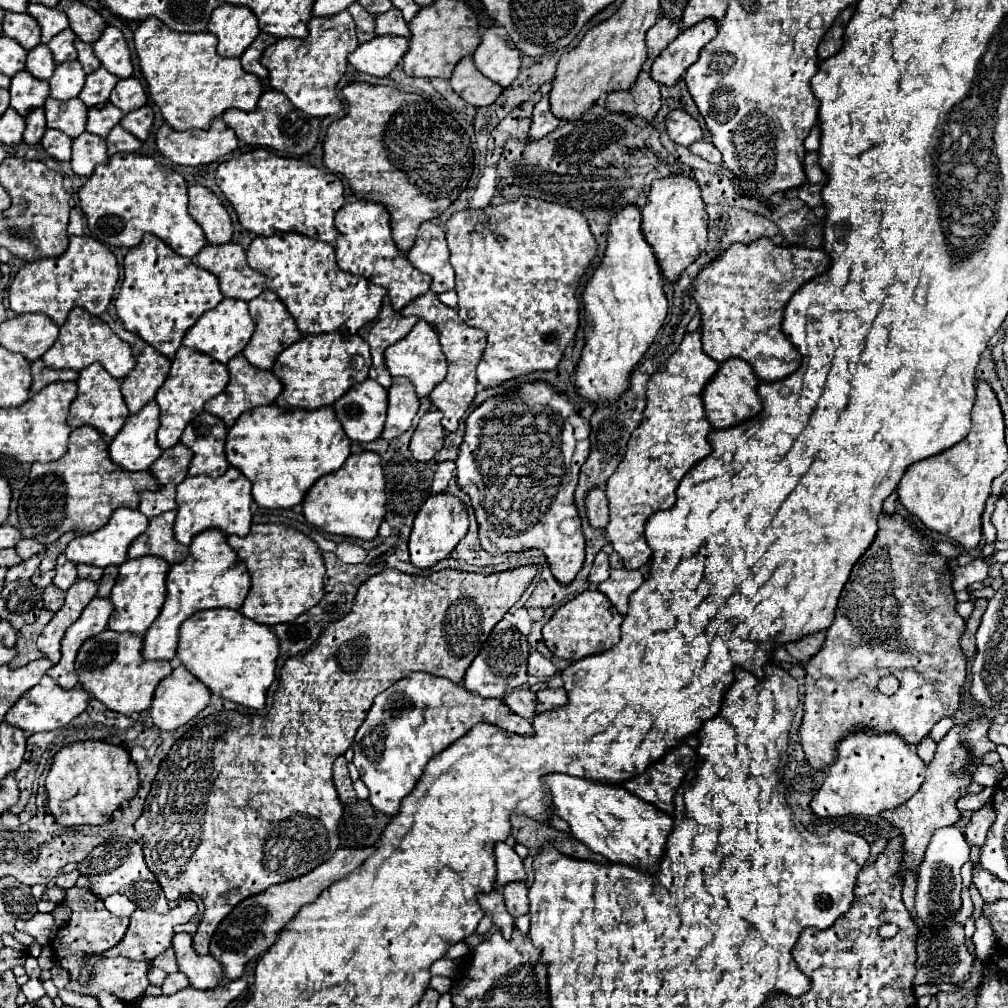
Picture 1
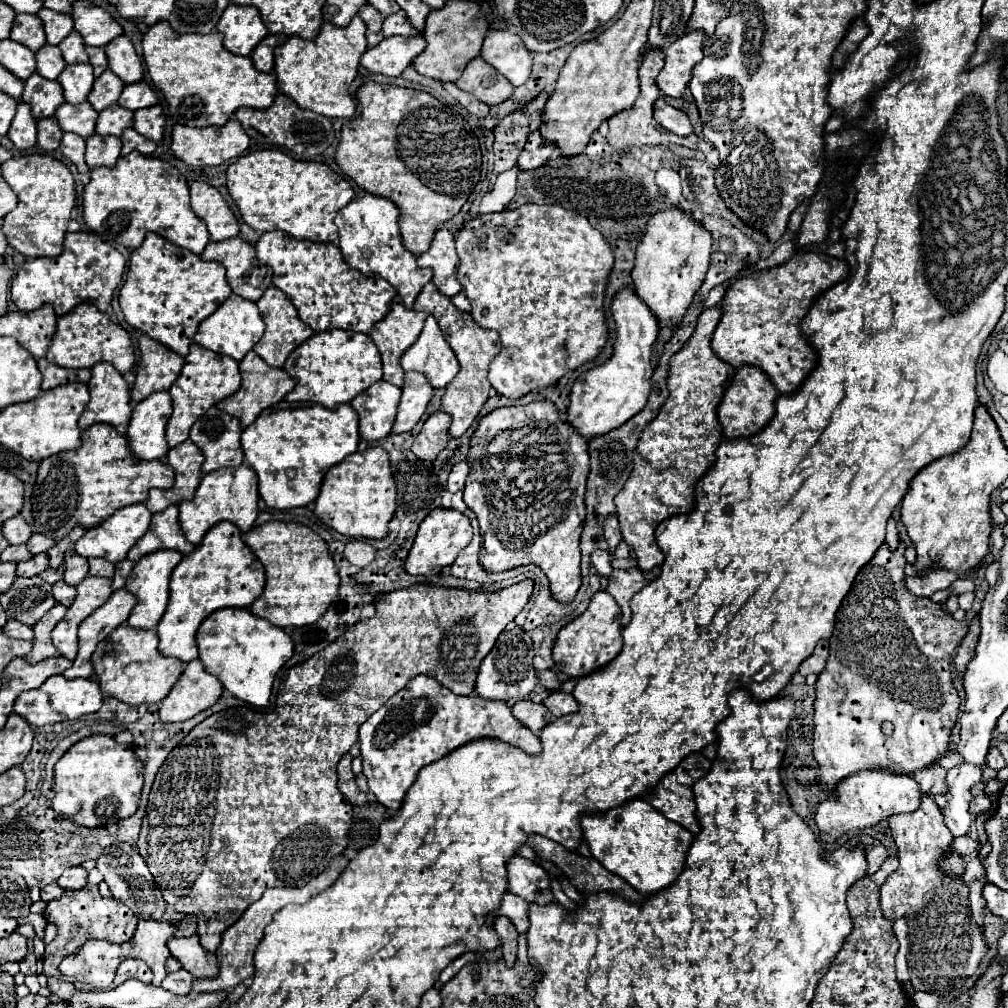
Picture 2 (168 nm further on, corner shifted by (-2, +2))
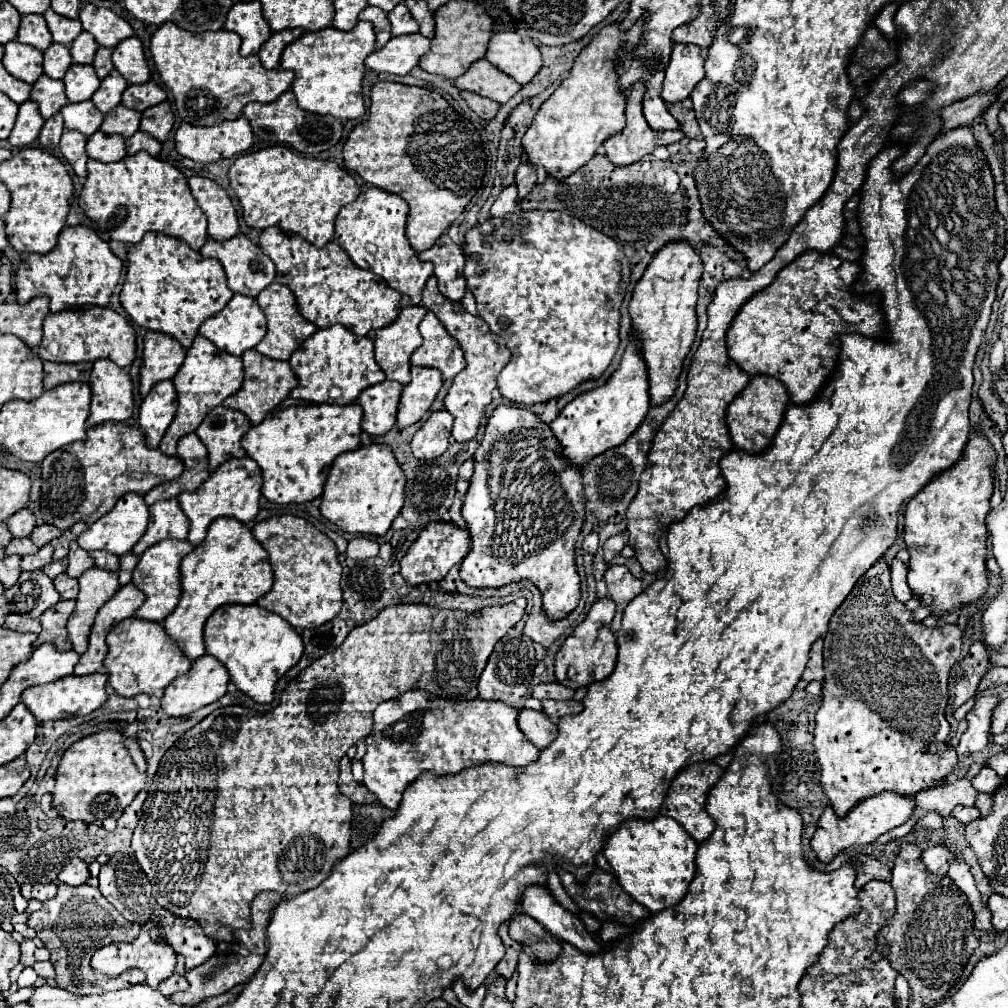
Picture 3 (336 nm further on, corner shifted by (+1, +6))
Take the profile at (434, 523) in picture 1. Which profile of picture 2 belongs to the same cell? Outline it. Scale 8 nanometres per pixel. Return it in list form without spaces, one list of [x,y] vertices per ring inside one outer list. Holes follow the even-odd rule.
[[[437,508],[431,512],[419,526],[419,532],[415,536],[413,548],[409,550],[409,556],[405,560],[405,572],[413,576],[435,576],[441,572],[441,568],[451,566],[457,558],[457,554],[471,542],[473,530],[467,516],[463,516],[457,510],[445,510]]]

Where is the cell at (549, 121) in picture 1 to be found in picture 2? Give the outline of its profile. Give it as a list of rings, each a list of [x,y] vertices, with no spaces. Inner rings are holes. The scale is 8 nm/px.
[[[539,130],[531,132],[523,152],[519,154],[519,162],[517,166],[521,170],[533,170],[533,168],[539,168],[539,166],[545,166],[549,160],[555,160],[559,156],[557,148],[553,144],[547,144],[543,142]]]

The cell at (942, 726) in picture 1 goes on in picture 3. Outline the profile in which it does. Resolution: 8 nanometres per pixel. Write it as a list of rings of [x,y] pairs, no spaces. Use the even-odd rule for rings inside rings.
[[[982,766],[978,776],[972,780],[972,786],[978,792],[996,792],[996,788],[1000,784],[1002,784],[1002,778],[996,776],[996,772],[992,772],[992,768],[988,768],[988,766]]]

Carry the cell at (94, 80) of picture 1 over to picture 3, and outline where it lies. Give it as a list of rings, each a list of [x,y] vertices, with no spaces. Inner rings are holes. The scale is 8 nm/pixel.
[[[112,70],[102,82],[100,88],[94,92],[92,102],[100,112],[108,112],[110,108],[114,108],[116,104],[120,104],[120,96],[124,92],[124,88],[128,86],[128,82],[116,72]]]

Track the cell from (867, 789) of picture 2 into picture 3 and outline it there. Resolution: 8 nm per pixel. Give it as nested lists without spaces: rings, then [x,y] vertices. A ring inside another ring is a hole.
[[[880,792],[880,796],[866,796],[844,818],[836,816],[832,806],[826,806],[818,820],[816,834],[812,838],[812,850],[816,852],[818,860],[830,862],[844,848],[850,848],[854,844],[874,842],[880,834],[886,834],[888,830],[904,824],[912,816],[914,808],[916,808],[916,802],[912,796],[896,796],[896,792]]]

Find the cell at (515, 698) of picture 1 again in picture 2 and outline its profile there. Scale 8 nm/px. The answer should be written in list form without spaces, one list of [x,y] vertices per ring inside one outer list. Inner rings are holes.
[[[519,700],[517,704],[513,704],[513,716],[527,728],[531,728],[531,732],[539,734],[551,720],[551,712],[547,712],[547,708],[543,704],[535,704],[531,700]]]

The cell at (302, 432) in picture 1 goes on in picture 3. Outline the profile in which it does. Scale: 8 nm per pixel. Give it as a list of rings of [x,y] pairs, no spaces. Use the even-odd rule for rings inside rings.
[[[302,402],[296,406],[276,410],[272,412],[272,416],[266,416],[258,426],[252,426],[242,438],[242,448],[252,460],[258,462],[262,470],[264,478],[262,494],[274,504],[302,504],[318,498],[322,494],[332,460],[338,454],[356,450],[360,446],[360,432],[362,432],[360,422],[362,422],[362,408],[358,404],[340,406],[340,404]]]

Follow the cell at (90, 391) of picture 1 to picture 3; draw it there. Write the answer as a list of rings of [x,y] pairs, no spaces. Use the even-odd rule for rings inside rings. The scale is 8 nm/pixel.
[[[102,358],[94,362],[92,376],[92,408],[88,416],[88,426],[96,426],[102,422],[124,422],[134,412],[132,398],[132,380],[128,372],[112,360]]]

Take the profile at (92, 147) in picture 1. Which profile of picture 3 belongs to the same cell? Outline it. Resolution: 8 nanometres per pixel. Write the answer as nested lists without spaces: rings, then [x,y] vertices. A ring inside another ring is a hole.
[[[98,130],[88,138],[86,152],[88,158],[96,158],[100,162],[116,162],[126,156],[124,138],[120,134],[104,134]]]

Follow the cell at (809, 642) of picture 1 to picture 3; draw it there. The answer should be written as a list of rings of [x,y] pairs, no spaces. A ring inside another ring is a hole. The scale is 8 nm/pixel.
[[[818,638],[814,644],[812,644],[812,650],[810,650],[810,660],[808,660],[808,666],[802,674],[804,680],[812,682],[812,680],[822,680],[824,678],[824,668],[822,668],[822,638]]]

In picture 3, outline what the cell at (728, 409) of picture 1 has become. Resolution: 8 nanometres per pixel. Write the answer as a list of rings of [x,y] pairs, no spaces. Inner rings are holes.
[[[752,376],[748,386],[730,402],[728,410],[726,410],[726,422],[728,422],[728,430],[730,430],[730,438],[734,442],[734,446],[738,450],[746,450],[746,452],[760,452],[766,446],[770,446],[786,404],[788,404],[788,392],[784,388],[784,384],[780,384],[780,380],[772,378],[772,376]]]

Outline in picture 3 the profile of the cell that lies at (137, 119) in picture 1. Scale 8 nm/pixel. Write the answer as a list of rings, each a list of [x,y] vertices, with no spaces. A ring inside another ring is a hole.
[[[162,102],[160,106],[152,106],[142,112],[140,130],[148,132],[156,140],[164,142],[172,130],[172,124],[174,124],[174,114],[170,110],[170,104]]]

